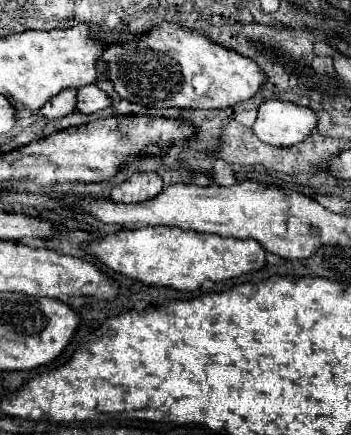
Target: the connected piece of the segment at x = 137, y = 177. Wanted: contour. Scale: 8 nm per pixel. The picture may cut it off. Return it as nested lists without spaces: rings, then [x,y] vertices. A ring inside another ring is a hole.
[[[135,172],[121,186],[115,186],[111,200],[117,204],[139,204],[153,200],[163,190],[163,180],[155,172]]]

